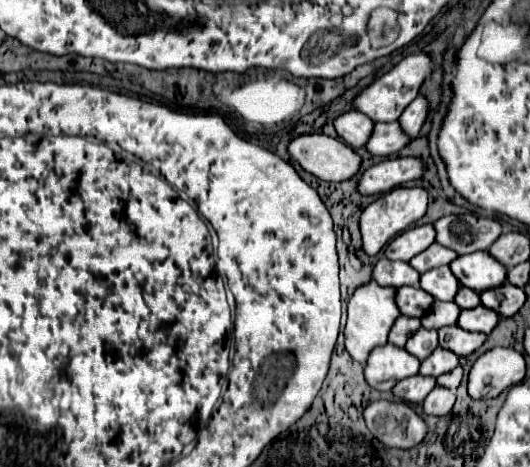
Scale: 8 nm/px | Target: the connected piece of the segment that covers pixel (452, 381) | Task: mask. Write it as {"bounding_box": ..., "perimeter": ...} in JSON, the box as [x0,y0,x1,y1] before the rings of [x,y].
{"bounding_box":[437,366,463,390],"perimeter":[[[457,366],[455,370],[439,376],[439,378],[437,378],[437,384],[439,384],[439,386],[445,386],[445,388],[449,388],[449,390],[457,390],[457,386],[461,384],[461,378],[463,378],[463,368]]]}

